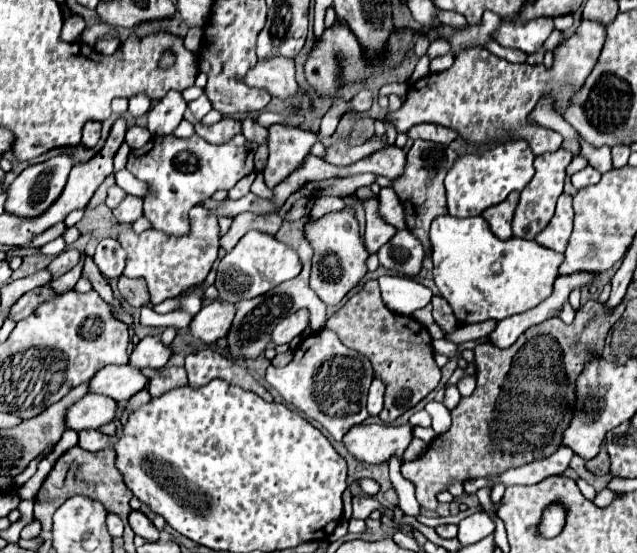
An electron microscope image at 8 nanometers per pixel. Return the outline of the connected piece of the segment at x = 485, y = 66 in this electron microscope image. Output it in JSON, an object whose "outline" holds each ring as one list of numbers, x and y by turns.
{"outline":[[583,19,581,25,577,27,577,31,573,33,571,39,567,39,563,45,559,45,555,49,555,63,553,69,545,69,543,65,515,65,509,63,505,59,499,59,495,55,491,55,487,49,483,47,467,47,461,53,457,53,455,63,441,73,431,73,419,81,415,81,405,97,405,103,399,111,387,113,383,117,385,123,391,123,397,133,405,133,409,131,413,125,419,123,435,123,435,125,443,125,449,129,455,129,461,137,465,137,469,143,485,143,487,139,503,139,505,135,511,135,515,139,527,139,531,145,531,151,535,155,543,155,549,151,555,151,561,147,561,135,537,125,529,125,527,123,527,115,533,111,533,107,537,105,539,97,543,97,545,93,551,93,555,99,555,109,563,109,563,105,567,105,567,99,571,99,571,93,575,93,579,89,579,85,583,85,583,81,587,79,587,75,591,73,591,69,595,67,595,61,601,53,601,47,605,43,605,25,599,21,589,21]]}

